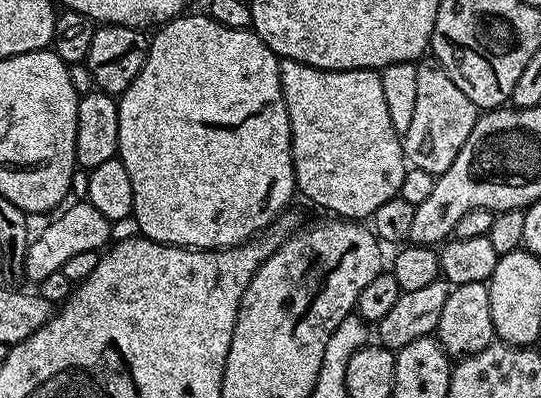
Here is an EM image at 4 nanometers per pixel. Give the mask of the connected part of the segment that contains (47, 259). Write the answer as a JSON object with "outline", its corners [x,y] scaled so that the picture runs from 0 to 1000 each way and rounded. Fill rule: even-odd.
{"outline":[[[139,505],[131,515],[133,520],[118,518],[100,543],[104,550],[74,590],[70,583],[50,616],[41,688],[52,691],[59,701],[59,714],[70,716],[78,701],[91,696],[91,686],[115,681],[128,646],[137,646],[142,636],[183,631],[207,608],[207,553],[187,545],[187,535],[179,535],[179,525],[172,525],[172,515],[159,505]]]}

